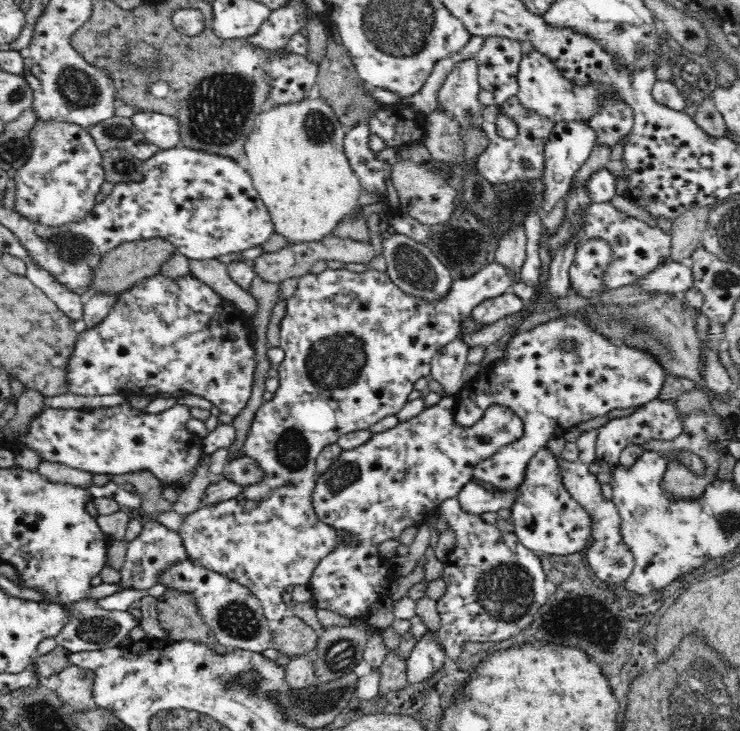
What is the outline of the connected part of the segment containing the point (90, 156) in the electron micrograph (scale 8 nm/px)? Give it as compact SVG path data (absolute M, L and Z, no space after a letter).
M41 121L32 128L32 150L28 160L16 171L14 210L32 222L62 226L80 222L94 210L96 196L105 181L102 153L86 129L66 122Z

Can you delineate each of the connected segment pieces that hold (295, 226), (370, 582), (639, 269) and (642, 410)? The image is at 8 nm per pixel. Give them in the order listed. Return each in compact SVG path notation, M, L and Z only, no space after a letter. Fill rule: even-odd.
M309 96L298 100L297 102L284 102L280 104L268 104L264 111L256 117L256 125L253 127L252 132L248 136L245 143L244 164L250 177L252 177L253 188L257 190L266 208L269 210L272 222L274 223L274 230L276 234L282 234L287 239L288 244L300 244L300 242L320 242L328 234L340 224L340 221L345 220L352 210L359 207L358 198L360 198L361 184L352 170L352 167L347 161L344 154L343 142L345 140L345 133L342 130L343 125L338 121L338 117L334 114L331 106L328 103L319 99L309 99Z
M445 394L438 404L424 407L413 418L400 421L381 433L374 433L364 444L343 450L332 462L333 466L317 478L312 503L318 518L336 531L350 533L350 541L342 542L327 554L312 572L309 587L316 609L327 609L352 620L366 619L374 604L388 598L390 584L398 576L378 551L378 546L396 539L410 526L432 519L440 502L455 498L460 490L473 481L473 471L480 460L492 456L502 446L516 442L524 434L520 417L507 406L488 406L485 414L474 424L465 427L454 421L455 396Z
M610 202L592 203L586 208L582 208L584 226L578 230L573 230L571 222L562 222L555 235L547 240L549 256L553 255L560 247L563 247L570 239L574 239L574 246L577 246L588 239L598 237L608 241L612 245L612 267L605 271L602 278L602 287L608 290L634 284L637 279L644 277L647 273L654 271L664 260L669 260L669 250L671 248L671 231L665 232L660 227L650 227L646 222L635 217L626 215L616 209Z
M656 396L654 400L638 406L637 411L627 417L610 419L604 426L598 428L598 436L595 446L594 464L605 466L616 466L622 450L630 444L642 446L648 440L674 440L682 434L682 420L677 412L676 402L661 400Z

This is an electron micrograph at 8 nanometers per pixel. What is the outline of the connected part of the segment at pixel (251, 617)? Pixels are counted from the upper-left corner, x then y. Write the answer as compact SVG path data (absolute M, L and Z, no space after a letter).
M189 559L172 564L164 574L160 574L158 584L160 583L166 590L172 589L194 595L195 607L199 609L200 617L214 631L218 642L230 650L242 649L262 653L266 648L272 647L272 633L260 600L238 581L205 569Z

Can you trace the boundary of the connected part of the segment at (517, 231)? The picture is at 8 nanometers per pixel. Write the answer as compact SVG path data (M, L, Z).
M514 228L510 234L502 236L495 250L495 261L506 267L508 271L516 273L513 276L513 282L521 281L521 269L525 261L525 250L527 245L527 236L524 228Z

